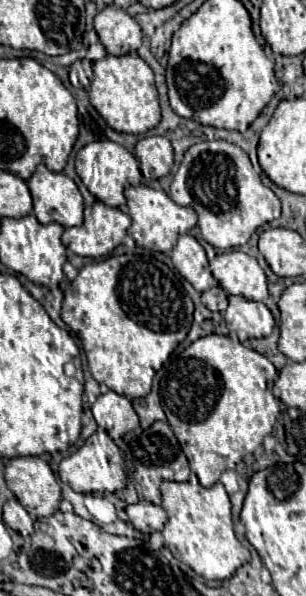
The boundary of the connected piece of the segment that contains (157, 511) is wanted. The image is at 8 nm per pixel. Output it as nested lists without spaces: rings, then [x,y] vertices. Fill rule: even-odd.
[[[138,502],[138,504],[126,506],[126,514],[128,514],[128,520],[132,522],[132,526],[144,534],[162,530],[162,526],[168,520],[162,506],[154,506],[148,502]]]

